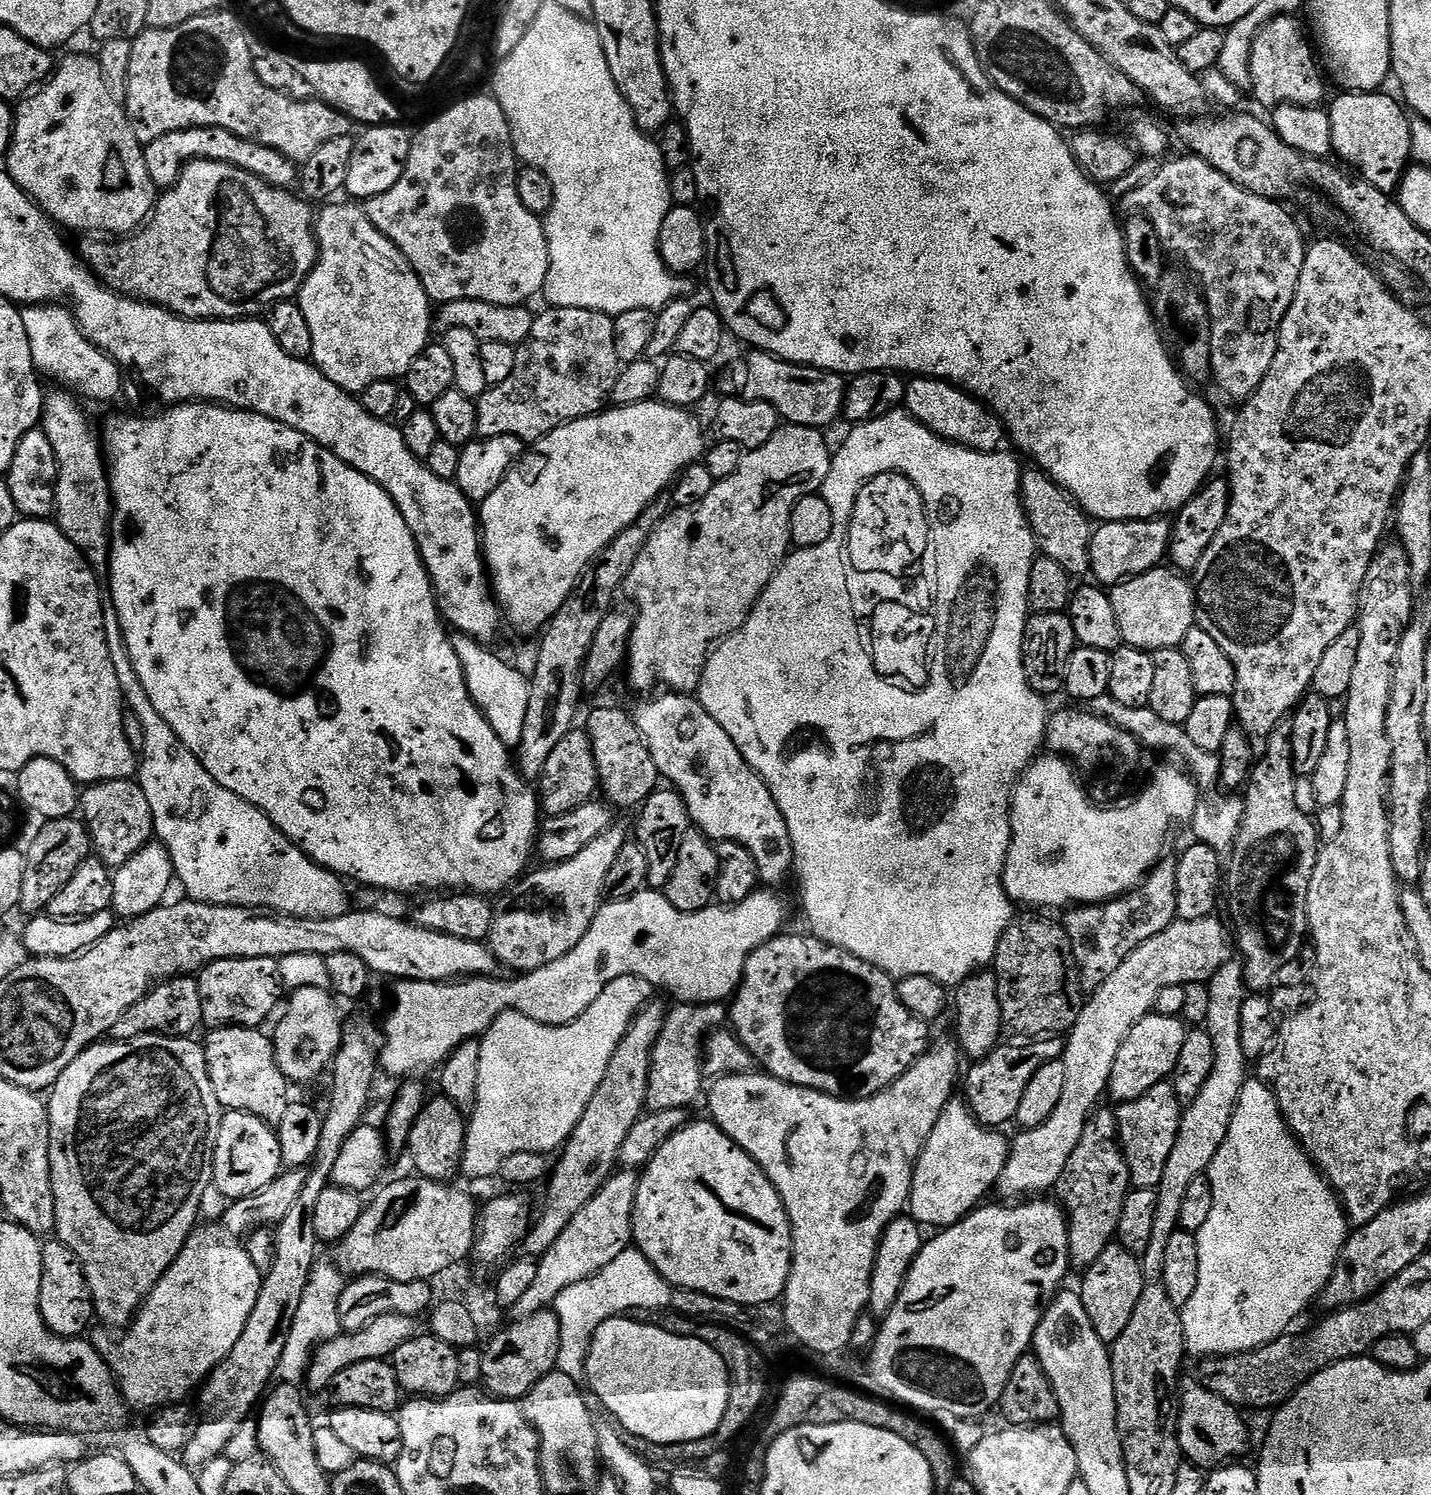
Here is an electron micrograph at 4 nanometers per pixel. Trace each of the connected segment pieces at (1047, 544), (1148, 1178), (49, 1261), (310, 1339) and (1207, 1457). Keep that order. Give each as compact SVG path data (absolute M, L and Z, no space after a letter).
M1039 470L1031 471L1025 471L1021 477L1022 495L1024 509L1043 555L1054 558L1054 562L1061 564L1069 576L1087 577L1092 571L1091 546L1094 531L1092 517L1081 507L1079 501L1061 484L1057 484L1048 473Z
M1165 1082L1146 1090L1142 1098L1123 1101L1115 1111L1120 1123L1120 1142L1132 1174L1132 1188L1159 1189L1166 1162L1170 1162L1170 1150L1178 1142L1184 1108L1176 1085Z
M48 1238L42 1244L42 1290L40 1313L51 1332L59 1336L80 1338L94 1321L92 1291L88 1288L86 1274L78 1254L70 1250L59 1238Z
M317 1262L314 1266L312 1278L306 1286L306 1294L302 1294L302 1306L298 1306L298 1314L294 1314L294 1326L290 1326L290 1338L286 1338L286 1350L282 1350L282 1358L276 1367L277 1381L288 1384L303 1381L308 1366L312 1363L313 1352L319 1345L335 1338L332 1326L340 1326L338 1302L342 1298L342 1290L346 1283L345 1273L337 1268L324 1262Z
M1185 1383L1180 1397L1180 1450L1191 1463L1223 1466L1235 1461L1248 1448L1248 1428L1241 1409L1214 1394L1203 1383Z

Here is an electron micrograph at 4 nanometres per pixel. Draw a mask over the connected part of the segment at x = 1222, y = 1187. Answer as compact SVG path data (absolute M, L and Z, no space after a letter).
M1249 1078L1242 1094L1238 1098L1238 1106L1234 1110L1234 1118L1230 1122L1230 1130L1226 1134L1226 1142L1214 1154L1212 1165L1206 1173L1210 1186L1214 1190L1214 1210L1210 1210L1210 1218L1194 1233L1198 1242L1198 1290L1190 1297L1190 1302L1182 1306L1182 1330L1184 1331L1184 1347L1199 1358L1209 1356L1229 1356L1239 1352L1249 1352L1255 1348L1266 1346L1278 1337L1285 1335L1288 1328L1311 1304L1317 1303L1322 1289L1328 1285L1335 1274L1340 1259L1340 1252L1344 1249L1350 1235L1350 1221L1336 1189L1328 1183L1325 1173L1314 1163L1305 1151L1303 1144L1296 1138L1288 1121L1280 1111L1280 1103L1276 1094L1265 1081L1259 1078Z

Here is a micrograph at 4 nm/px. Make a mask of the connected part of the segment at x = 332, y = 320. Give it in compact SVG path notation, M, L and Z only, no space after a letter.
M340 202L325 203L321 207L325 208L321 212L319 209L315 217L320 257L300 287L298 303L314 337L311 363L343 392L362 394L366 386L374 386L374 382L399 381L407 377L410 366L414 366L414 358L418 358L433 339L434 304L408 259L378 230L367 211L356 202L336 203Z

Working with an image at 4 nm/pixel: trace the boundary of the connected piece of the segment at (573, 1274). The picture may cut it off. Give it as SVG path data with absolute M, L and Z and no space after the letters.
M617 1170L586 1206L570 1218L570 1226L558 1234L558 1242L550 1246L538 1260L538 1275L534 1278L530 1290L518 1301L514 1312L517 1317L529 1316L545 1311L555 1305L558 1294L566 1286L574 1286L610 1266L618 1254L629 1251L632 1239L632 1215L636 1209L636 1191L640 1181L632 1170Z

